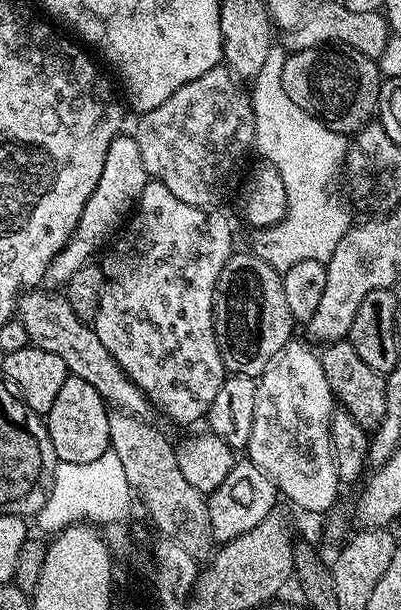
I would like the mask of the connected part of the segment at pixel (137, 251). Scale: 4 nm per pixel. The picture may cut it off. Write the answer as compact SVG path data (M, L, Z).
M149 181L126 226L111 244L112 252L102 259L104 284L94 329L102 345L110 349L114 361L142 389L149 404L176 423L196 423L199 419L201 422L226 378L214 329L214 297L218 277L234 247L232 227L220 213L216 209L186 205L166 185Z

